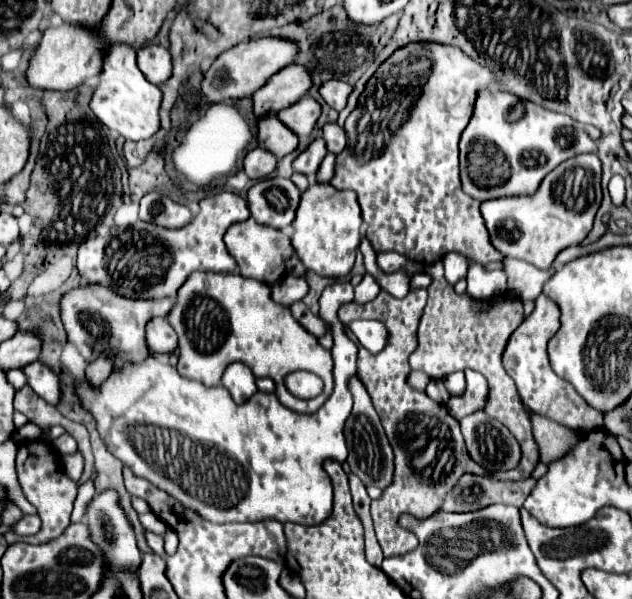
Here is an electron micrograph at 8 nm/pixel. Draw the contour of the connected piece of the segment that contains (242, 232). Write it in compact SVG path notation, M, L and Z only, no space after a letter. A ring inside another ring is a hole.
M248 218L244 222L236 222L228 228L224 236L228 252L234 256L238 264L238 272L242 276L260 280L264 284L276 284L276 280L284 280L288 276L288 258L292 258L294 248L290 244L290 238L276 228L268 228L266 224L256 224L256 220Z

